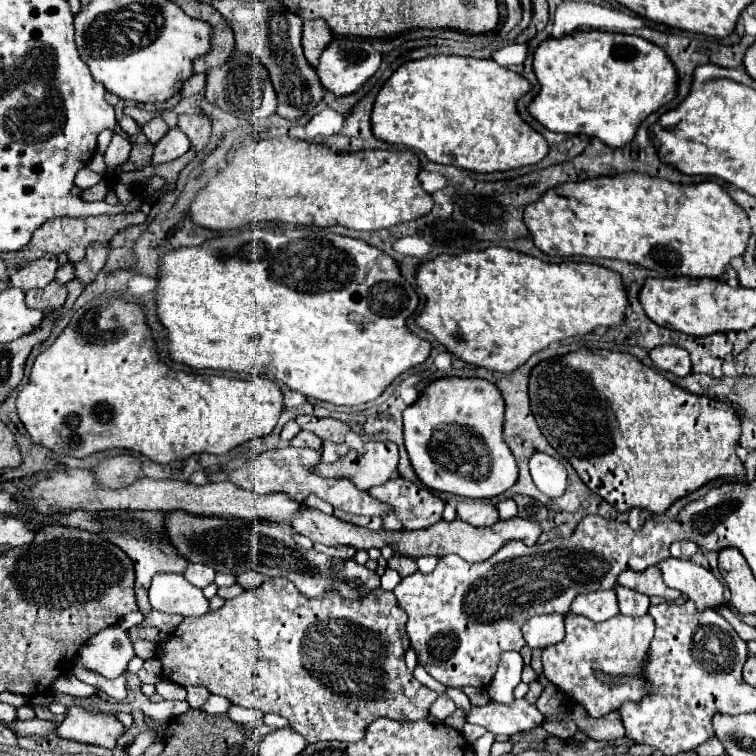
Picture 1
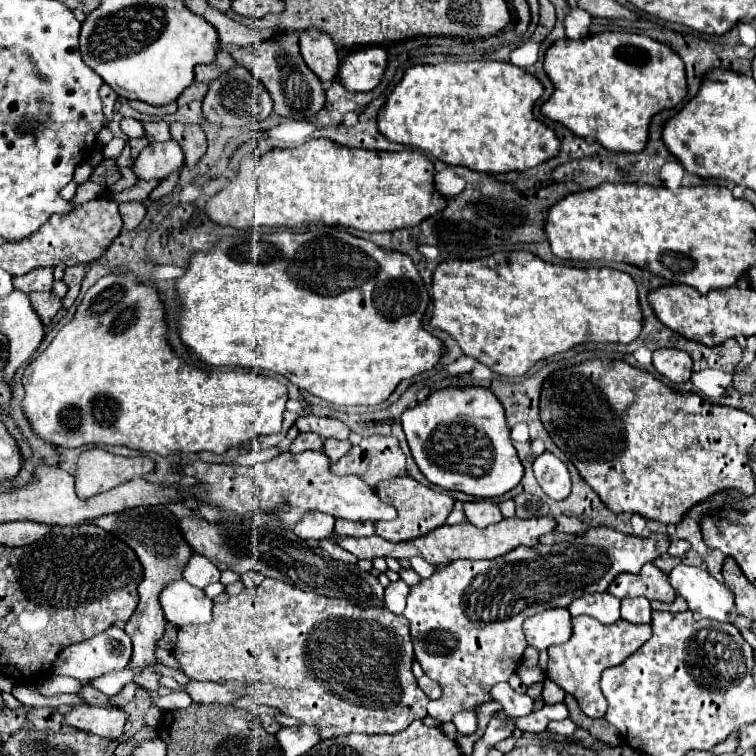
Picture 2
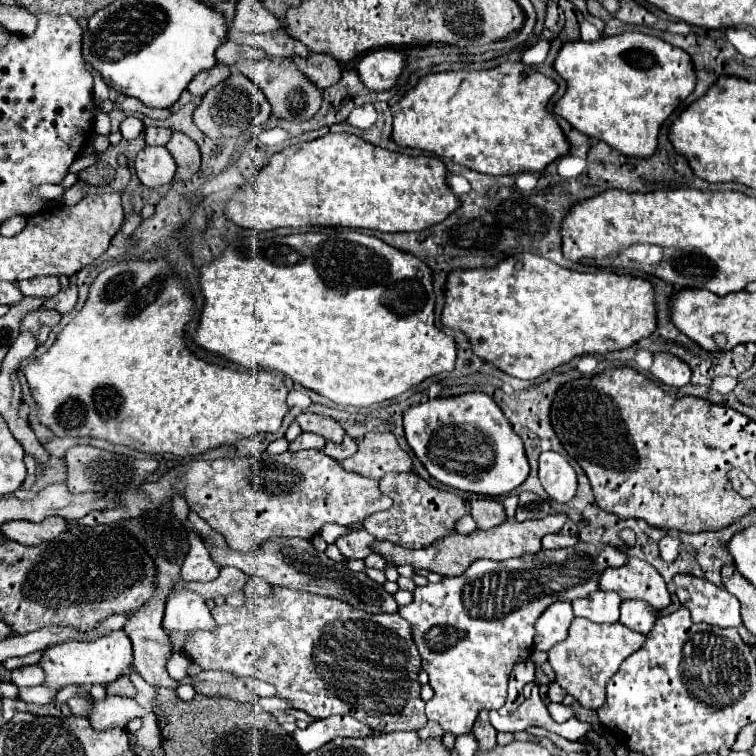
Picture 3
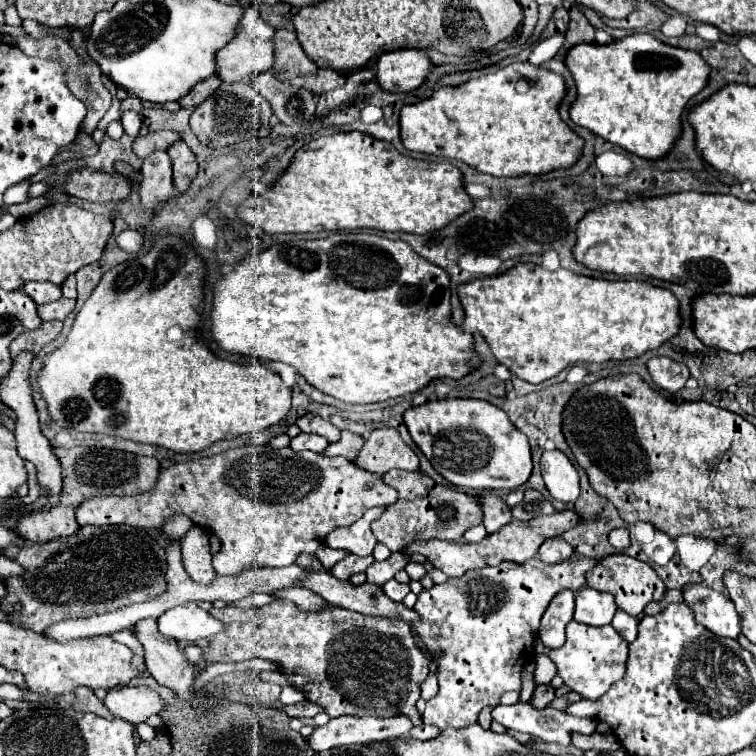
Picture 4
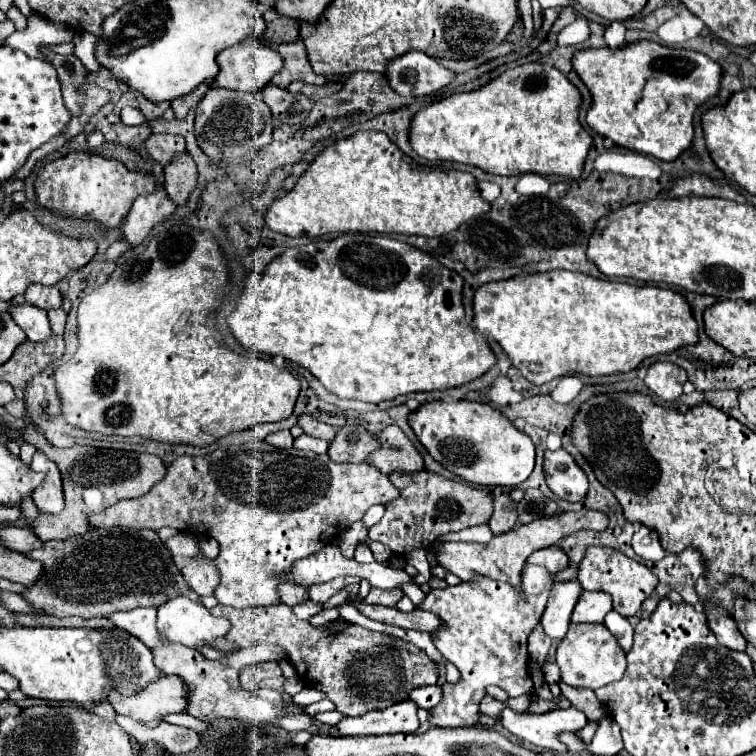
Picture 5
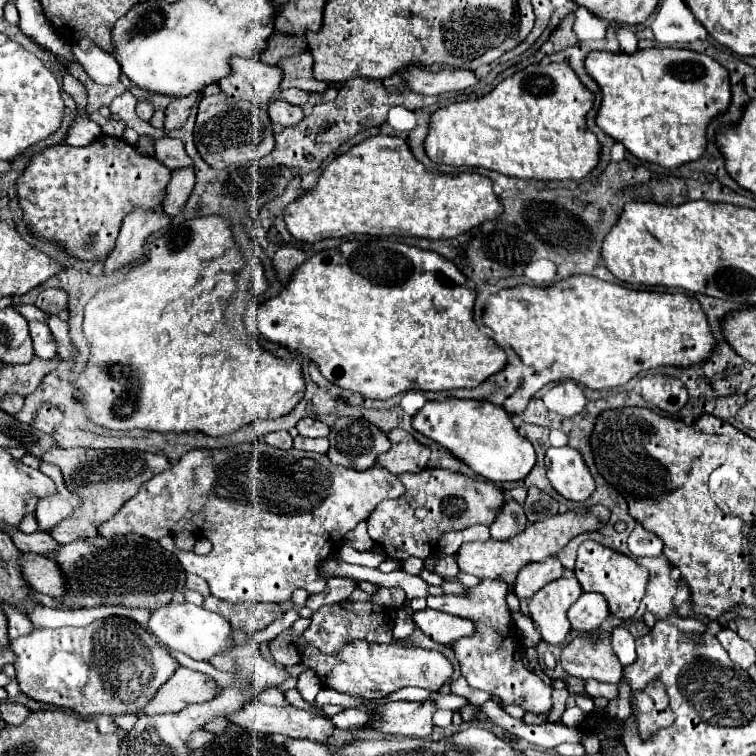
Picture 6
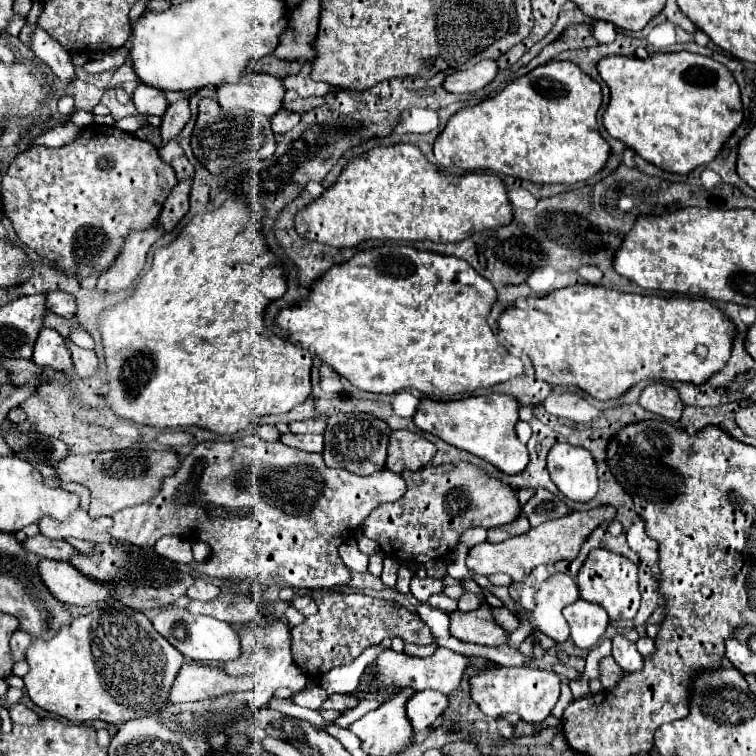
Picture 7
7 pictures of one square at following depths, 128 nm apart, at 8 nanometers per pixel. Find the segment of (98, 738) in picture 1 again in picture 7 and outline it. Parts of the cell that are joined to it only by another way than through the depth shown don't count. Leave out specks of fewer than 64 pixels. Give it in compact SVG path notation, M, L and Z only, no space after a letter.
M184 662L170 690L170 704L196 702L196 700L220 696L226 692L250 690L252 686L254 686L252 676L230 676L222 668Z

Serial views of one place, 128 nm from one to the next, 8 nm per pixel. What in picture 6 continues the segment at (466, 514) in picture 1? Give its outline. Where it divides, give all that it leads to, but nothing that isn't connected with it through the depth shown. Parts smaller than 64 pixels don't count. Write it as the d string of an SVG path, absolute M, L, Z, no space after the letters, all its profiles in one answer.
M508 500L504 508L500 510L496 522L490 526L492 540L508 540L516 534L520 534L528 526L528 520L524 516L524 510L518 502Z

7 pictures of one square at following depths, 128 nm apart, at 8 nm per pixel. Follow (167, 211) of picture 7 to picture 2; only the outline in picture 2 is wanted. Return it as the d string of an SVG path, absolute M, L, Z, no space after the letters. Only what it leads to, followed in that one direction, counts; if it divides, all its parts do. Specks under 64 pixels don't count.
M170 124L170 136L184 152L184 166L196 166L206 152L206 134L192 124Z

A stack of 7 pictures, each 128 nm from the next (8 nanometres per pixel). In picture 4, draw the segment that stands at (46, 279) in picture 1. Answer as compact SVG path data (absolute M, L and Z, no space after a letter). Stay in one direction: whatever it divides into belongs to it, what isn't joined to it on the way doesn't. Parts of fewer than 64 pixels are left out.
M28 282L22 288L36 304L48 304L48 302L56 302L62 296L62 290L58 284L50 284L50 282Z

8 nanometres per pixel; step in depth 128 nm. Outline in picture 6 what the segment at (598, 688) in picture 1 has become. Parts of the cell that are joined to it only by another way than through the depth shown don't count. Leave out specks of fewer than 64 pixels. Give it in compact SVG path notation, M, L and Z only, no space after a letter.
M604 628L596 630L592 634L592 640L572 640L562 650L560 662L570 676L582 680L594 678L600 682L618 684L618 680L622 678L622 666L610 646L610 632Z

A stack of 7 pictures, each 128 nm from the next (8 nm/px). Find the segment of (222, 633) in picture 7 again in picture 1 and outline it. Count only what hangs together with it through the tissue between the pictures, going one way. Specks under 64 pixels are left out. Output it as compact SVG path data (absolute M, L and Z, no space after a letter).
M158 574L150 586L150 604L154 610L180 616L202 616L208 612L208 600L202 590L192 586L182 574Z

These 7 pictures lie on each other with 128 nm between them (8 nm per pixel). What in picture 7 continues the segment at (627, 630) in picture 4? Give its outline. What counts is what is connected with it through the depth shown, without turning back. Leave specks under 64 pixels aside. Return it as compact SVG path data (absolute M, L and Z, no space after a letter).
M614 636L612 638L612 656L624 672L638 672L642 670L642 656L638 654L634 642L628 642L624 636Z

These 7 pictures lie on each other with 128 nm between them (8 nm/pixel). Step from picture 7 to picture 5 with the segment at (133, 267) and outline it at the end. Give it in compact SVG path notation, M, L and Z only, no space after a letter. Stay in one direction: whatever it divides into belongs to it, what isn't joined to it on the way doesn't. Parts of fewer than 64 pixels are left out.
M152 162L152 174L160 180L158 188L154 194L138 196L126 216L126 222L122 224L122 232L130 248L138 246L154 228L154 224L166 220L174 210L176 204L166 196L164 186L162 186L162 166L158 162Z

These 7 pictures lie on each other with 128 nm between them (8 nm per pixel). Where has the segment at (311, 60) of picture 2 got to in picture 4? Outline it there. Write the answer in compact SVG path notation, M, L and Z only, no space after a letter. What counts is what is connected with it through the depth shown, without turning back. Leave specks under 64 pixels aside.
M318 70L318 74L294 78L292 84L298 86L298 88L306 88L312 94L320 96L320 94L326 94L326 92L330 92L334 88L344 86L344 76L340 72L336 72L336 70Z

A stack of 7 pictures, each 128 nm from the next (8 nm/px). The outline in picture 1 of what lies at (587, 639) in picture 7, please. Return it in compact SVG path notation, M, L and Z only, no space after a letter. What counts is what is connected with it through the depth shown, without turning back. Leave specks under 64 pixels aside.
M596 590L596 592L580 594L572 602L570 612L586 616L586 618L590 618L594 622L604 622L604 620L618 614L616 592L614 590Z

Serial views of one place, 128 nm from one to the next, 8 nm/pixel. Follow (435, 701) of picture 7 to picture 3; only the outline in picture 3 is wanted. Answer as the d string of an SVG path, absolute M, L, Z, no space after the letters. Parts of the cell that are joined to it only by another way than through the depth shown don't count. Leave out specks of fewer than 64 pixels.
M328 716L314 724L310 724L304 730L296 730L292 736L298 742L300 750L304 754L328 744L334 738L368 738L378 736L380 732L374 732L374 728L368 728L366 724L356 722L352 716Z

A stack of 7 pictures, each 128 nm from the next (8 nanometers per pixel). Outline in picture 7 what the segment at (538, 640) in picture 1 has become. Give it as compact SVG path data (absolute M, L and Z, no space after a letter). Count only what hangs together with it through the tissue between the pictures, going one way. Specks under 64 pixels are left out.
M552 574L546 582L542 582L542 586L540 586L540 590L536 594L536 606L534 606L534 610L530 614L510 610L518 618L520 626L510 634L508 646L518 650L520 644L530 635L533 628L540 630L548 638L556 640L558 644L562 644L570 636L568 622L564 620L562 610L564 610L564 606L572 604L572 600L578 600L578 584L576 584L576 580L570 578L568 574Z

